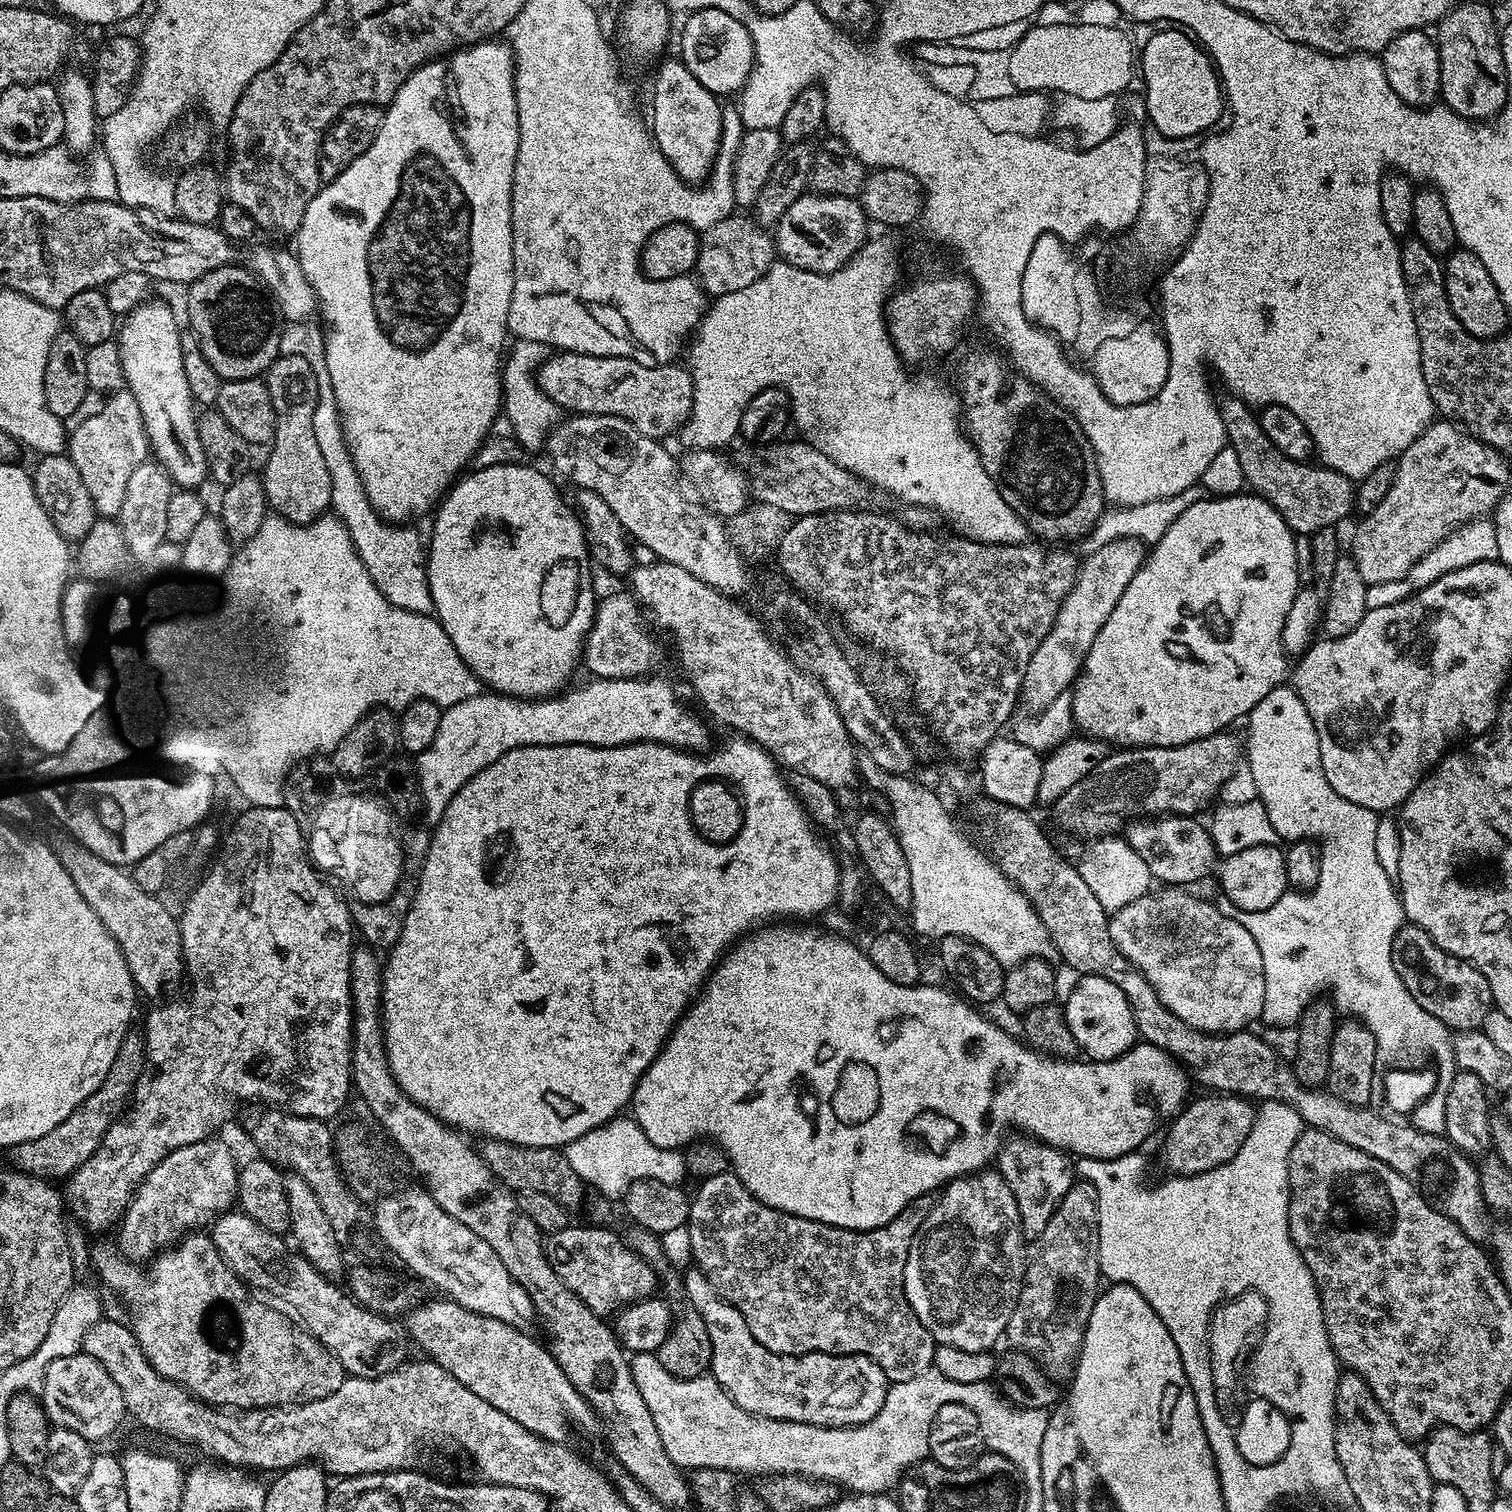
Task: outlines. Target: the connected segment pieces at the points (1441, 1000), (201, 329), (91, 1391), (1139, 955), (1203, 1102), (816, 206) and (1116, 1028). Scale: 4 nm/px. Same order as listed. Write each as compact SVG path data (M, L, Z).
M1405 923L1394 938L1392 961L1394 970L1398 970L1398 978L1402 978L1402 986L1414 994L1414 1002L1418 1002L1426 1014L1434 1014L1434 1018L1453 1033L1483 1029L1486 1016L1494 1010L1490 982L1486 982L1474 966L1442 950L1426 930Z
M235 263L225 268L210 270L202 274L192 284L187 285L188 292L188 324L191 335L195 336L206 362L214 366L225 380L251 380L267 372L272 363L280 356L280 333L282 317L263 284L252 275L247 267L236 268Z
M82 1350L66 1358L54 1358L50 1366L46 1366L44 1379L38 1388L38 1399L48 1416L49 1425L66 1430L74 1430L74 1434L82 1434L90 1442L104 1440L123 1420L126 1420L126 1409L122 1390L118 1390L118 1382L106 1374L106 1366L94 1358L90 1358Z
M1164 886L1159 890L1161 892L1149 890L1142 898L1134 898L1134 902L1130 902L1130 906L1122 906L1122 910L1111 913L1108 929L1110 930L1110 938L1114 938L1114 946L1118 946L1120 953L1144 975L1146 982L1150 982L1150 986L1154 986L1154 994L1158 994L1162 1006L1166 1006L1166 1010L1170 1010L1170 1014L1182 1018L1182 1022L1186 1022L1186 1026L1194 1026L1194 1030L1213 1034L1243 1032L1251 1029L1252 1023L1257 1023L1260 1020L1262 1002L1266 998L1266 978L1262 974L1262 950L1258 950L1254 938L1250 938L1248 931L1233 917L1219 912L1211 899L1203 900L1202 897L1192 893L1195 891L1185 890L1180 886Z
M1204 1094L1201 1100L1194 1100L1185 1103L1169 1123L1173 1124L1168 1128L1164 1149L1160 1152L1160 1160L1169 1168L1169 1173L1178 1176L1193 1176L1230 1162L1242 1150L1242 1142L1250 1138L1256 1117L1253 1101L1242 1096Z
M805 194L774 226L774 243L779 259L785 264L793 264L807 272L837 272L864 247L868 228L870 221L859 199Z
M1081 975L1077 980L1080 981L1073 986L1068 1001L1062 1004L1064 1020L1070 1026L1070 1034L1074 1034L1077 1049L1085 1052L1083 1055L1092 1062L1113 1060L1123 1052L1129 1052L1137 1043L1138 1035L1126 994L1106 978Z

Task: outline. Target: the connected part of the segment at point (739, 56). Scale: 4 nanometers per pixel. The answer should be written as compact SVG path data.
M703 8L701 12L693 12L691 15L687 17L688 20L684 24L684 33L680 36L680 52L679 55L682 57L683 64L685 64L690 73L694 74L694 77L706 88L706 90L710 91L717 98L725 98L724 96L728 96L731 94L739 93L740 89L744 87L744 84L748 80L748 75L750 74L750 70L752 69L752 59L754 58L754 46L752 45L752 35L748 32L747 24L743 24L742 22L738 22L738 18L730 18L730 14L722 14L722 10L714 10L713 8Z

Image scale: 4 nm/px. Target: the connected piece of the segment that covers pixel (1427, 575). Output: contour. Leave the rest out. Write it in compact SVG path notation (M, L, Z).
M1488 518L1471 520L1436 544L1434 550L1430 550L1430 554L1423 556L1401 580L1385 584L1369 584L1366 606L1377 608L1378 606L1390 606L1394 602L1402 602L1407 596L1412 596L1418 590L1430 586L1430 582L1438 582L1438 578L1454 570L1462 570L1462 566L1474 566L1478 562L1490 562L1491 560L1499 561L1499 558L1495 523Z

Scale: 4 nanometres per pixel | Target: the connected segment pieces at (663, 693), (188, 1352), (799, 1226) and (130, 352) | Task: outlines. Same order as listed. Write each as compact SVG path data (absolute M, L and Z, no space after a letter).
M599 678L589 679L589 684L584 684L581 688L573 687L571 690L565 691L563 694L557 694L551 698L542 700L518 700L510 696L501 696L499 694L481 694L458 702L454 706L443 709L438 722L438 734L434 736L434 742L426 750L422 750L415 757L416 768L415 775L421 780L421 794L424 799L424 811L427 813L427 819L432 822L439 822L446 814L446 806L450 806L450 802L454 798L454 794L458 794L458 790L462 790L462 786L466 786L466 782L470 782L470 778L474 778L474 774L478 774L482 770L486 770L486 766L490 766L494 762L498 762L498 758L502 758L502 754L506 754L515 748L522 746L550 746L551 744L589 744L595 748L617 748L623 744L665 744L668 748L679 748L695 752L703 753L709 747L708 732L704 729L704 724L687 708L686 705L680 704L680 700L676 697L676 692L664 680L652 680L653 678L637 678L634 680L602 680Z
M189 1234L171 1250L161 1251L147 1265L146 1272L140 1269L143 1267L139 1263L125 1260L113 1245L111 1248L100 1244L91 1249L91 1267L100 1275L101 1282L128 1307L131 1332L152 1369L191 1392L197 1400L221 1410L279 1408L334 1394L346 1379L342 1362L282 1313L264 1304L251 1304L245 1282L227 1267L207 1235L196 1235L200 1234Z
M729 1170L718 1174L718 1178L699 1181L696 1197L691 1197L688 1205L688 1244L692 1247L692 1256L695 1267L706 1274L706 1278L711 1282L712 1288L721 1296L725 1302L734 1305L746 1318L746 1326L750 1326L750 1334L766 1346L766 1350L777 1352L783 1356L801 1356L807 1352L829 1352L835 1356L869 1356L876 1365L886 1374L886 1378L892 1384L906 1382L906 1378L914 1378L918 1374L929 1371L933 1367L936 1359L936 1349L938 1347L931 1334L918 1322L918 1318L913 1314L908 1299L904 1293L904 1271L906 1270L906 1258L910 1254L912 1239L916 1236L916 1231L922 1226L922 1222L928 1217L928 1212L934 1203L931 1195L918 1198L910 1206L906 1206L893 1220L886 1226L875 1228L869 1232L855 1232L846 1230L838 1226L830 1226L822 1222L814 1222L810 1218L798 1218L794 1214L786 1214L766 1206L742 1182L735 1172Z
M155 298L149 299L123 317L118 343L124 382L127 391L134 394L138 410L142 410L142 422L155 463L168 473L173 485L184 490L199 489L199 484L209 479L208 464L198 442L198 412L182 370L182 331L176 325L175 314Z

